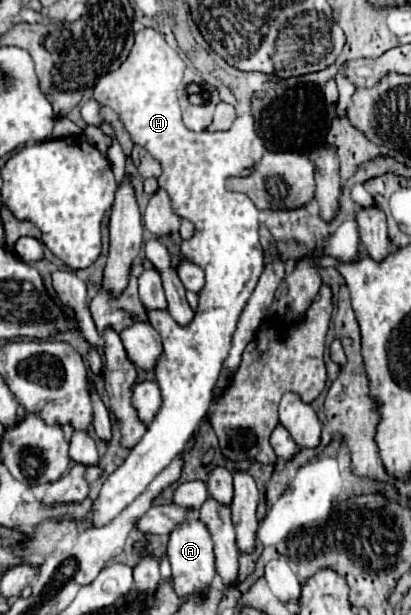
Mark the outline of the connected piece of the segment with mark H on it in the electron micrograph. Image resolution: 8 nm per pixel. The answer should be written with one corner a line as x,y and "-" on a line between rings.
146,27
138,33
134,33
134,45
128,55
128,59
112,73
100,76
94,85
94,99
100,105
108,105
114,109
126,131
130,133
130,139
134,145
142,145
148,149
152,157
156,157
162,163
162,175
158,177
158,185
168,191
174,211
190,219
196,225
194,237
182,243
182,255
184,259
200,265
206,273
206,285
202,293
198,293
198,307
194,313
194,319
188,325
178,325
172,319
170,311
146,309
148,321
159,332
162,338
162,355
156,363
156,381
162,389
162,407
154,421
148,425
146,435
138,441
138,445
130,451
126,461
104,481
104,487
100,491
100,497
94,501
92,507
92,523
94,525
106,525
110,523
122,509
126,509
136,497
140,497
146,491
146,485
162,471
170,461
182,453
188,439
192,437
194,429
204,419
212,397
214,397
214,385
218,383
218,377
222,373
222,365
230,351
230,341
236,329
236,323
240,319
240,313
252,295
256,281
264,269
264,251
258,241
258,209
256,205
244,195
234,193
226,189
226,177
232,175
248,175
250,167
258,163
258,159
264,155
266,147
262,145
262,139
258,137
254,129
254,117
252,113
242,113
232,123
230,131
218,131
218,133
194,133
184,127
180,117
180,105
178,105
178,85
182,81
186,65
180,59
180,55
164,41
160,33

